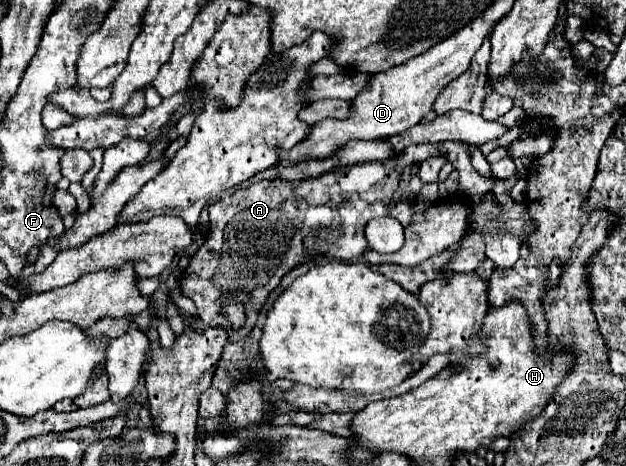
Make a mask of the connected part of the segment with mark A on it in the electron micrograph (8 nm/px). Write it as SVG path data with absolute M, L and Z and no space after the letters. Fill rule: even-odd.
M465 142L413 144L399 156L385 162L343 166L307 180L253 182L251 186L227 192L223 198L209 204L207 210L211 216L211 232L181 276L183 294L197 304L197 316L209 322L209 326L223 328L223 324L227 324L229 340L247 336L257 322L261 306L287 272L319 256L341 260L357 258L367 248L367 222L387 216L387 206L399 186L403 168L409 166L409 162L423 162L431 156L443 156L449 164L453 164L453 168L459 172L461 188L469 196L485 194L495 184L495 178L485 180L473 172L469 144ZM309 214L313 216L311 220L307 220ZM325 224L329 224L329 230L325 230ZM227 298L243 302L247 308L247 326L239 332L235 332L219 312L221 302Z

